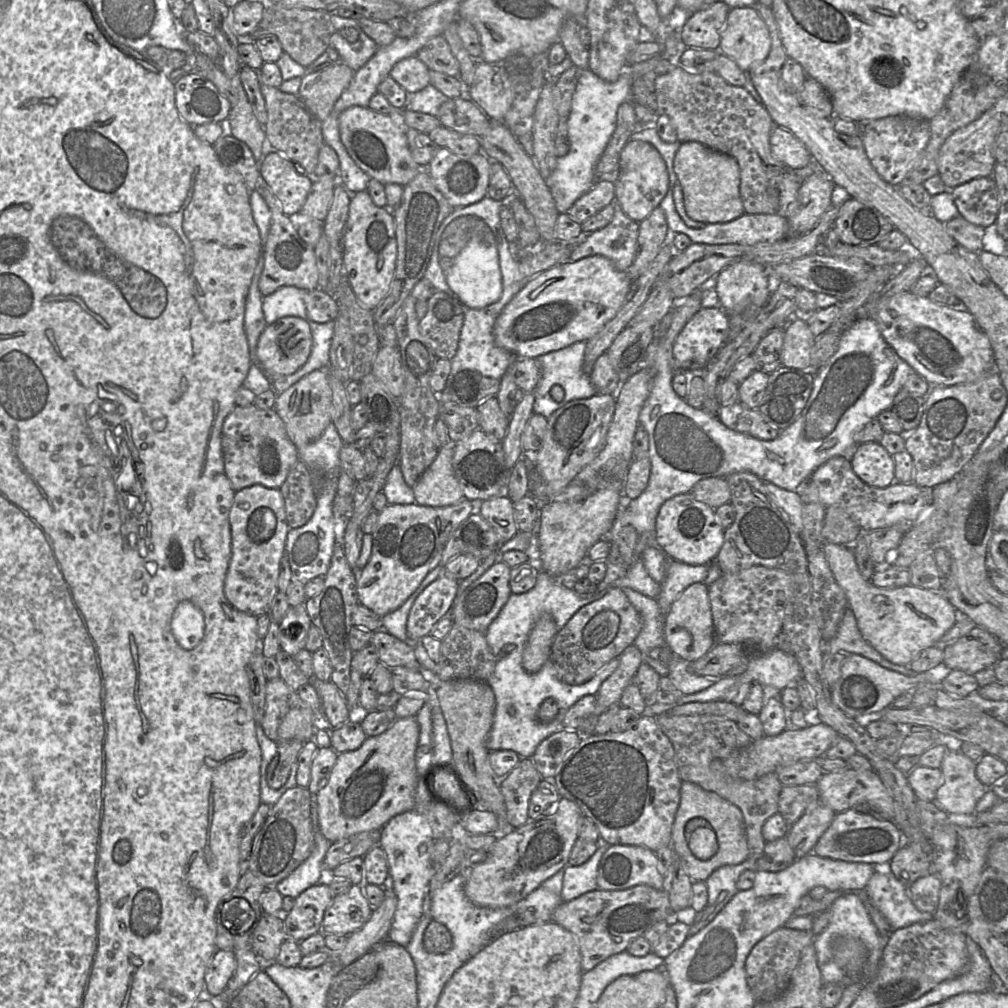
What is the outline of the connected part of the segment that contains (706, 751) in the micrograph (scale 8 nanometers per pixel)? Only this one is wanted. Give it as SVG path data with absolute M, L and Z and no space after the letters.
M660 714L658 716L647 716L647 717L655 717L655 722L659 726L659 728L670 739L670 741L673 745L675 756L676 756L676 765L678 768L679 776L680 776L680 779L682 781L692 782L694 784L697 784L698 786L700 786L701 788L703 788L706 791L714 792L714 793L718 794L719 796L721 796L722 798L728 800L729 802L731 802L732 804L734 804L735 806L737 806L741 810L741 812L743 814L743 818L744 818L746 839L747 839L747 844L748 844L748 849L749 849L749 857L748 858L750 858L754 861L757 861L761 857L761 855L763 854L765 843L766 843L766 841L762 835L762 827L763 827L765 821L769 817L778 813L779 796L780 796L781 790L783 788L783 785L779 781L778 775L775 772L768 773L762 777L752 779L752 780L734 779L734 778L730 777L725 772L725 768L724 768L722 761L721 761L722 759L728 757L733 750L741 749L741 748L745 748L745 747L749 746L751 744L751 742L753 741L750 738L750 736L748 736L746 733L744 733L737 726L736 722L729 720L727 718L721 717L721 716L716 716L716 715L693 715L693 716L681 715L681 716L674 716L674 715L669 715L669 714Z

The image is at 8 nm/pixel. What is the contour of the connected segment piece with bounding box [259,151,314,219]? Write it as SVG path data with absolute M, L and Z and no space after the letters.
M271 151L262 159L259 173L279 201L283 213L291 219L298 219L314 176L306 175L285 156Z

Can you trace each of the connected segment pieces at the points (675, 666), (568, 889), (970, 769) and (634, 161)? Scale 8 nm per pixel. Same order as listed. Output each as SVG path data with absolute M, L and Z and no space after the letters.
M649 655L643 656L643 663L649 664L661 677L670 678L677 690L683 695L690 695L711 687L726 676L699 676L691 671L690 663L678 657L671 656L667 663L654 660Z
M598 840L595 853L583 864L578 866L567 865L541 885L557 895L561 895L563 902L598 889L597 874L600 859L610 845Z
M935 731L935 734L936 744L944 743L947 745L948 750L941 766L943 784L938 789L934 802L950 815L971 815L975 812L977 803L985 795L988 788L976 775L977 761L972 760L959 750L959 746L965 741L956 741L954 738L944 735L939 731Z
M628 141L620 152L618 176L614 187L615 197L624 213L638 223L643 221L660 206L669 188L667 166L659 151L645 141Z

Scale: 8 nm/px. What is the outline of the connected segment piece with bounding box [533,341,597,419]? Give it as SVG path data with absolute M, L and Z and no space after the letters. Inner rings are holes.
M586 341L575 342L557 351L548 352L536 357L540 369L541 377L535 390L533 391L535 401L533 413L540 414L547 419L551 414L564 404L577 399L585 399L597 394L590 376L583 370ZM559 385L563 388L564 397L562 401L553 400L550 391L553 386Z

